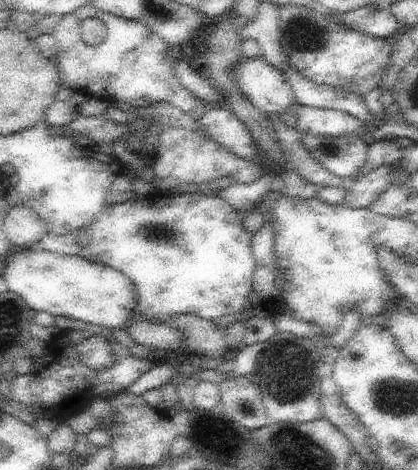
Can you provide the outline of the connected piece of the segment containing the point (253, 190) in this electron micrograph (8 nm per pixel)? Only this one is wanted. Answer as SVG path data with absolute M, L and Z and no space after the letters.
M270 171L251 184L233 183L231 186L220 190L218 197L235 207L238 212L248 211L257 204L260 206L265 200L266 194L271 191L270 184L275 176L276 173Z

